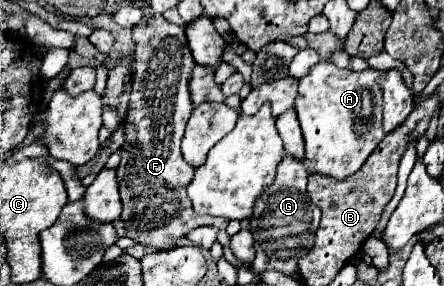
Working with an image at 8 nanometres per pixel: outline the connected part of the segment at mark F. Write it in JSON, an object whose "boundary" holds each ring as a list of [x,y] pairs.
{"boundary":[[[152,16],[134,26],[132,32],[136,42],[134,82],[126,110],[126,144],[120,148],[122,162],[118,166],[118,184],[124,206],[122,220],[130,238],[138,240],[142,246],[166,250],[172,248],[180,236],[186,236],[198,226],[226,228],[228,220],[194,214],[190,200],[184,196],[186,186],[194,176],[194,168],[184,160],[180,140],[194,108],[188,80],[196,66],[184,28],[168,24],[162,16]]]}

